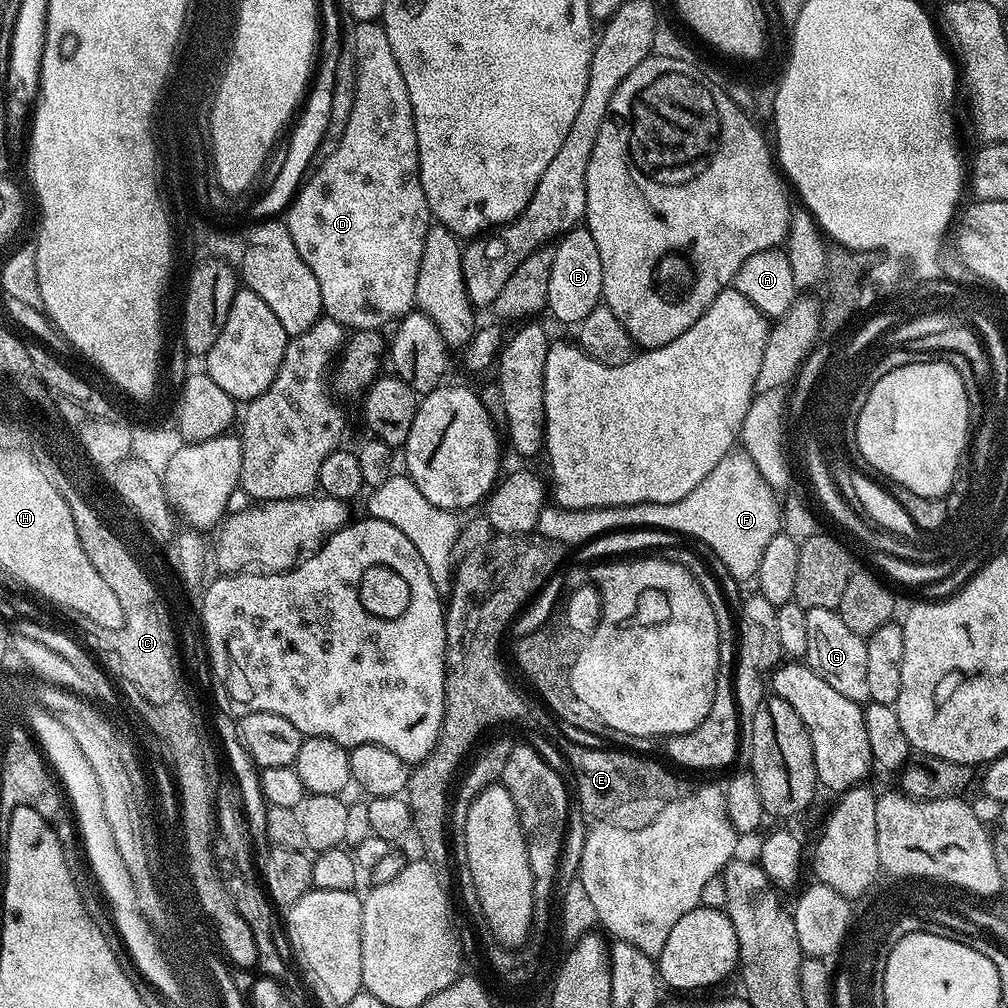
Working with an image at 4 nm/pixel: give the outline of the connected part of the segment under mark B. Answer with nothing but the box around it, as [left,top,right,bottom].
[547,227,603,326]

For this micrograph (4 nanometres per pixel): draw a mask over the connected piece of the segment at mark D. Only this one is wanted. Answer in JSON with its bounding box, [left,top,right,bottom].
[286,22,430,330]

